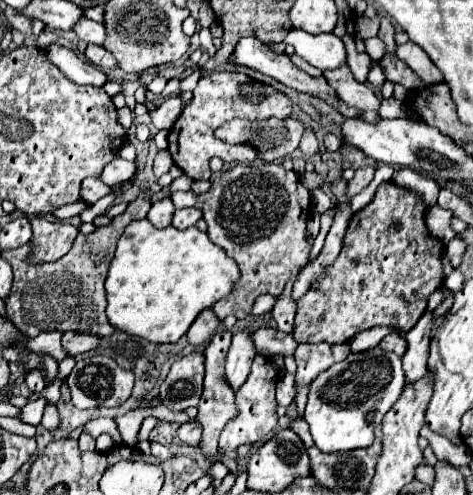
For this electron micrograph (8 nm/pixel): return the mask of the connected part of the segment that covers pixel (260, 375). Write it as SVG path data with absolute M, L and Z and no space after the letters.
M257 354L246 383L236 393L238 415L224 427L224 431L220 435L220 451L232 453L238 445L242 445L242 443L258 443L258 441L266 439L274 431L274 427L278 425L278 415L276 414L277 381L278 373L273 367L271 360Z

